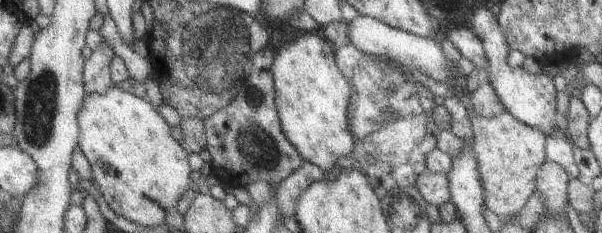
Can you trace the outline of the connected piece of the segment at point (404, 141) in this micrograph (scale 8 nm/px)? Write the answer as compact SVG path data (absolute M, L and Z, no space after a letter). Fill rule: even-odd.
M353 43L335 46L334 61L341 75L352 86L347 127L354 139L353 151L337 159L329 171L301 159L301 167L281 182L277 191L277 205L285 217L293 216L295 199L305 187L345 167L363 171L370 178L379 200L391 189L414 186L417 177L426 169L427 153L436 149L440 130L434 125L430 114L423 111L419 84L410 72L391 59L363 53Z

